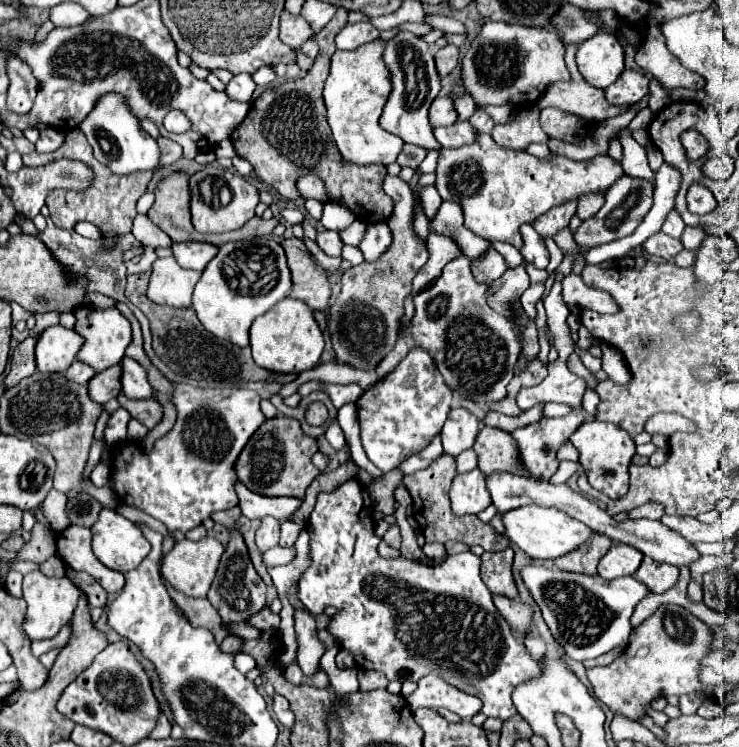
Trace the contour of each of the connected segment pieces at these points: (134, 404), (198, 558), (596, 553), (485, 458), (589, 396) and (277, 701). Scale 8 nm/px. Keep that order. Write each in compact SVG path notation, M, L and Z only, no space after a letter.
M120 393L118 401L134 419L138 419L148 429L152 429L162 419L162 405L154 397L150 397L146 401L128 401L128 397L124 397L124 393Z
M204 537L202 541L188 541L182 539L174 545L174 549L164 557L162 561L162 577L180 593L188 595L188 597L206 597L214 577L216 577L216 569L218 569L218 561L222 555L224 547L212 539L212 537Z
M596 533L588 543L584 544L584 547L558 557L554 561L554 565L562 571L568 571L568 573L596 575L598 573L596 567L598 567L600 559L609 551L610 547L612 547L612 541L608 537Z
M484 425L476 437L474 451L478 455L478 469L484 475L494 471L510 471L526 477L524 469L520 469L518 449L510 433Z
M586 389L586 393L584 393L584 399L582 399L582 407L584 407L584 411L586 413L590 413L592 417L596 415L596 405L598 405L598 393L594 391L594 389Z
M278 693L272 697L272 709L274 709L274 713L276 713L276 719L284 725L284 727L288 727L288 729L292 729L292 725L296 723L296 719L294 719L294 713L290 711L290 705L288 705L288 701L284 699L284 697L280 697Z

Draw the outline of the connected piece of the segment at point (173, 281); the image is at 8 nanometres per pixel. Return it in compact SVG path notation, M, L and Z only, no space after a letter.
M174 257L156 259L152 265L148 299L158 305L186 309L190 307L190 297L196 281L200 279L198 271L182 269Z

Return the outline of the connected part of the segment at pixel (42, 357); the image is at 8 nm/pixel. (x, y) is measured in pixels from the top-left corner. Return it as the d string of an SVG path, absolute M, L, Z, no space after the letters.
M62 325L42 331L36 343L36 369L42 373L60 373L72 365L84 339Z

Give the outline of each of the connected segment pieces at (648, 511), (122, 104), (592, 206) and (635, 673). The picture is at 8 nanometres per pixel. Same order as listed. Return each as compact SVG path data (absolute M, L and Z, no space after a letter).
M650 501L648 505L640 505L638 509L632 509L628 513L630 519L642 519L642 517L662 519L662 515L664 515L664 505L656 505L656 501Z
M106 93L104 97L100 97L92 113L88 113L88 117L80 123L80 129L86 135L88 143L92 145L94 157L106 167L110 167L112 173L116 175L158 167L160 151L156 139L152 139L140 127L140 119L132 113L132 109L128 109L128 103L124 101L124 97L120 97L120 93Z
M588 193L586 199L580 199L578 211L576 211L580 215L580 219L592 217L604 205L604 197L606 197L606 193Z
M660 605L658 611L648 617L642 625L632 629L632 637L624 653L606 667L592 667L588 669L588 681L592 683L594 695L614 713L628 717L630 721L640 721L646 715L646 705L652 703L656 697L668 695L684 695L684 693L704 693L704 683L700 681L700 661L712 649L712 631L704 621L694 617L688 609L680 605Z

